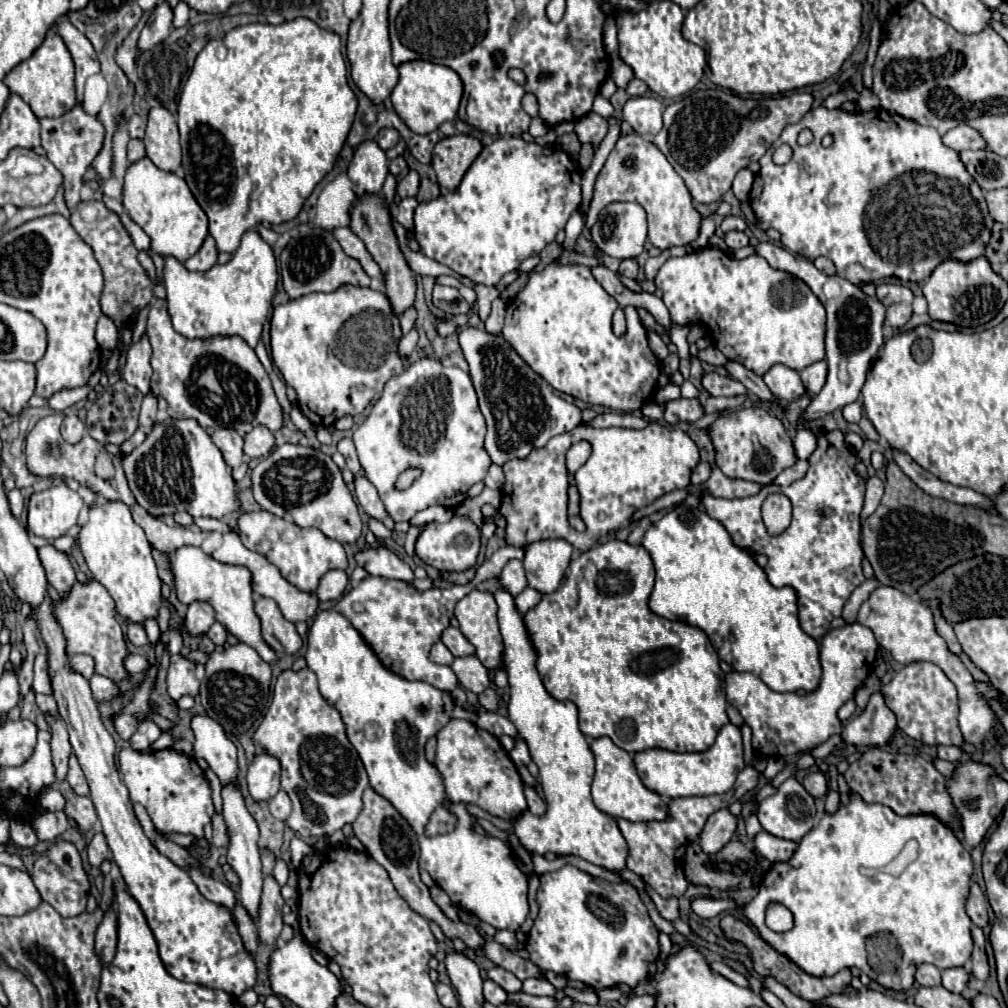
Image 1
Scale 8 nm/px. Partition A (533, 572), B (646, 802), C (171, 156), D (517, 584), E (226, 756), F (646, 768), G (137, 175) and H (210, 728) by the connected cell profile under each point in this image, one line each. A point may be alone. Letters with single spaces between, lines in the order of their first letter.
A
B
C
D
E H
F
G

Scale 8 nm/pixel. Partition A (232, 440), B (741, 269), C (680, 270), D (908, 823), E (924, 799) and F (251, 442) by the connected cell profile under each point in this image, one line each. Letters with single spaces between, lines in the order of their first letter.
A
B C
D
E
F

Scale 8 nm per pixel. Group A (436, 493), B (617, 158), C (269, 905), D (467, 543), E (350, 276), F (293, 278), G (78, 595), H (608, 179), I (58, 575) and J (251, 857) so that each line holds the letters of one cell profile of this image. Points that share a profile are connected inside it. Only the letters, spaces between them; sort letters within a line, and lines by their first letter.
A
B H
C
D
E F
G
I
J

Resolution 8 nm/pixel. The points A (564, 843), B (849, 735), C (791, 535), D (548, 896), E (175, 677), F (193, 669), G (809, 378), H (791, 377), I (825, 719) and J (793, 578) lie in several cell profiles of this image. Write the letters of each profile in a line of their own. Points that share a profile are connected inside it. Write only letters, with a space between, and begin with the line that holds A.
A
B
C J
D
E F
G
H
I

